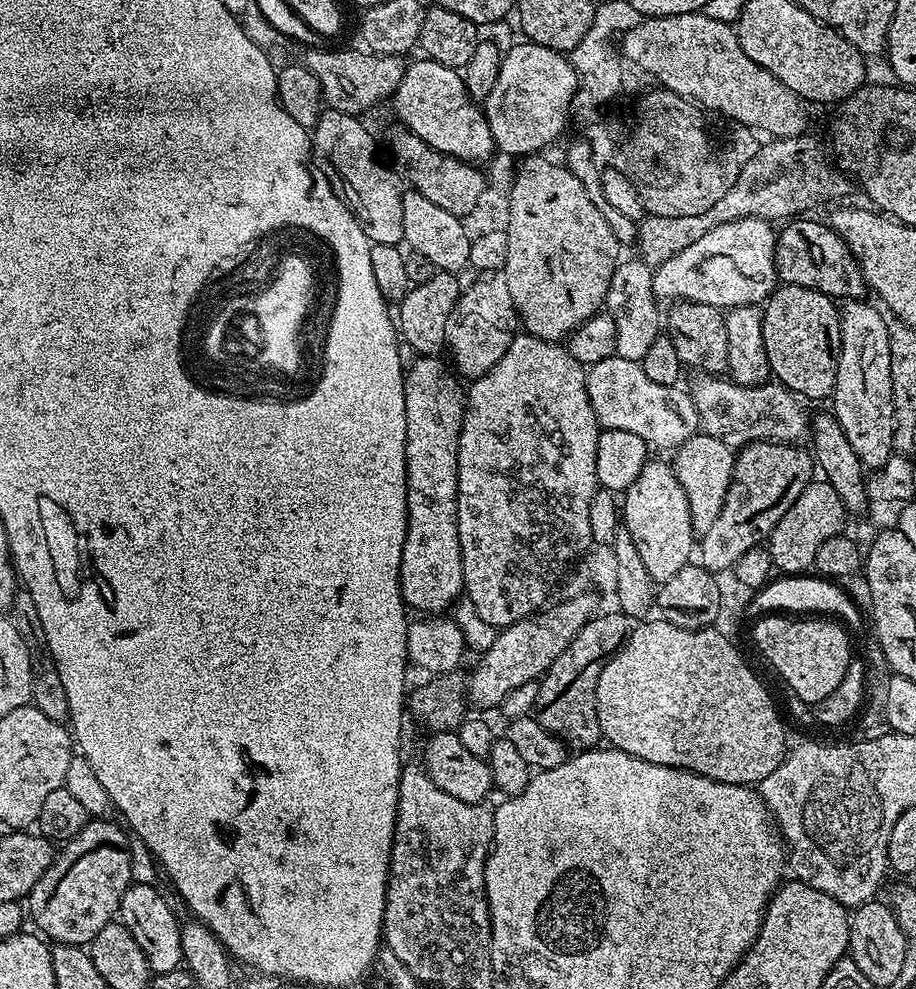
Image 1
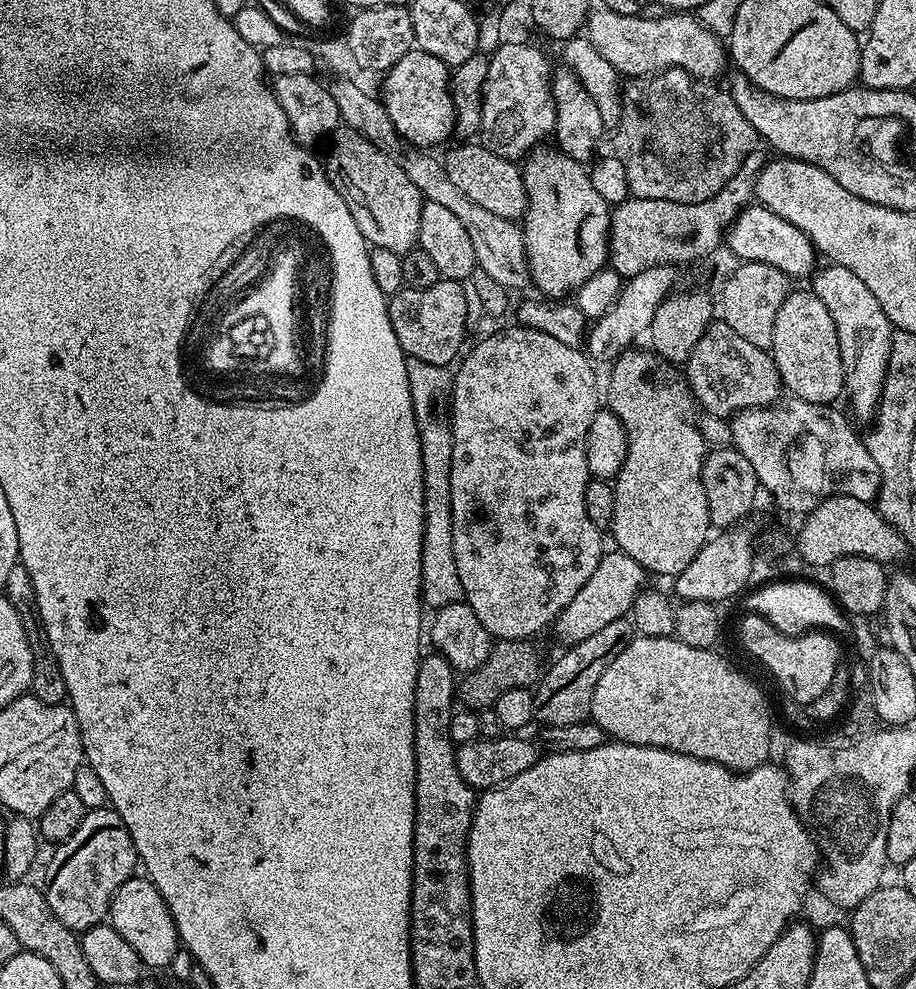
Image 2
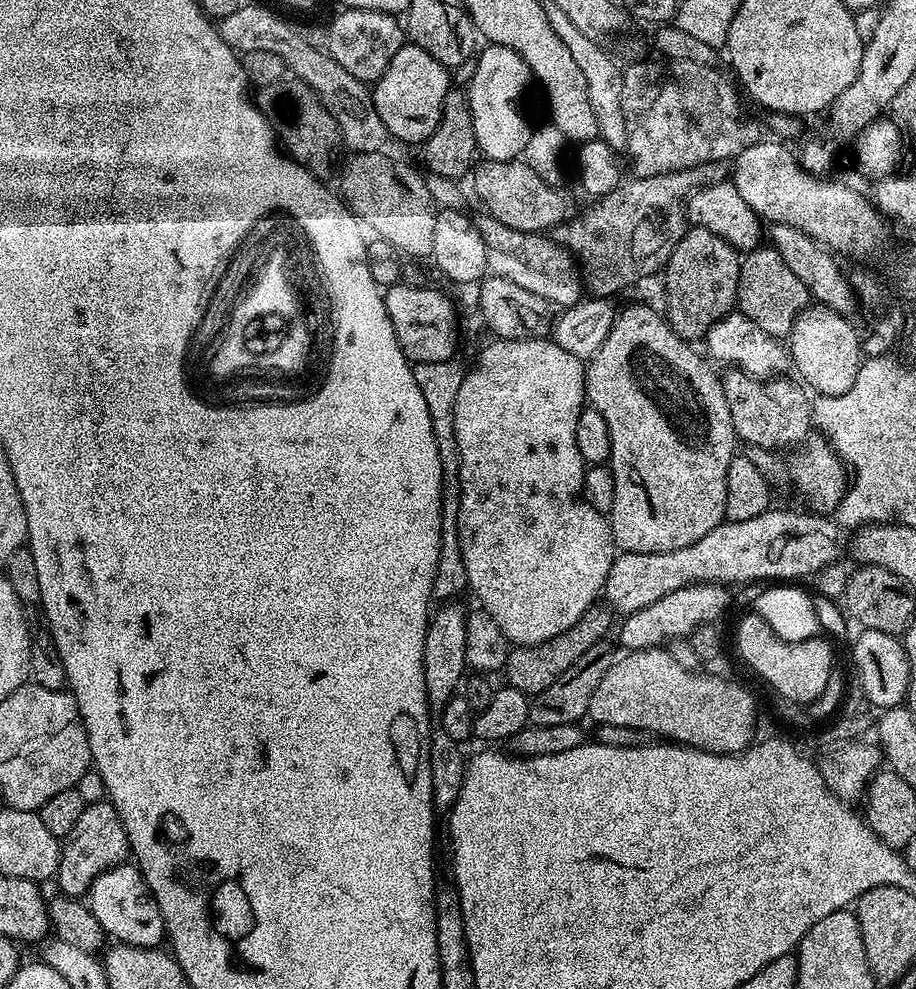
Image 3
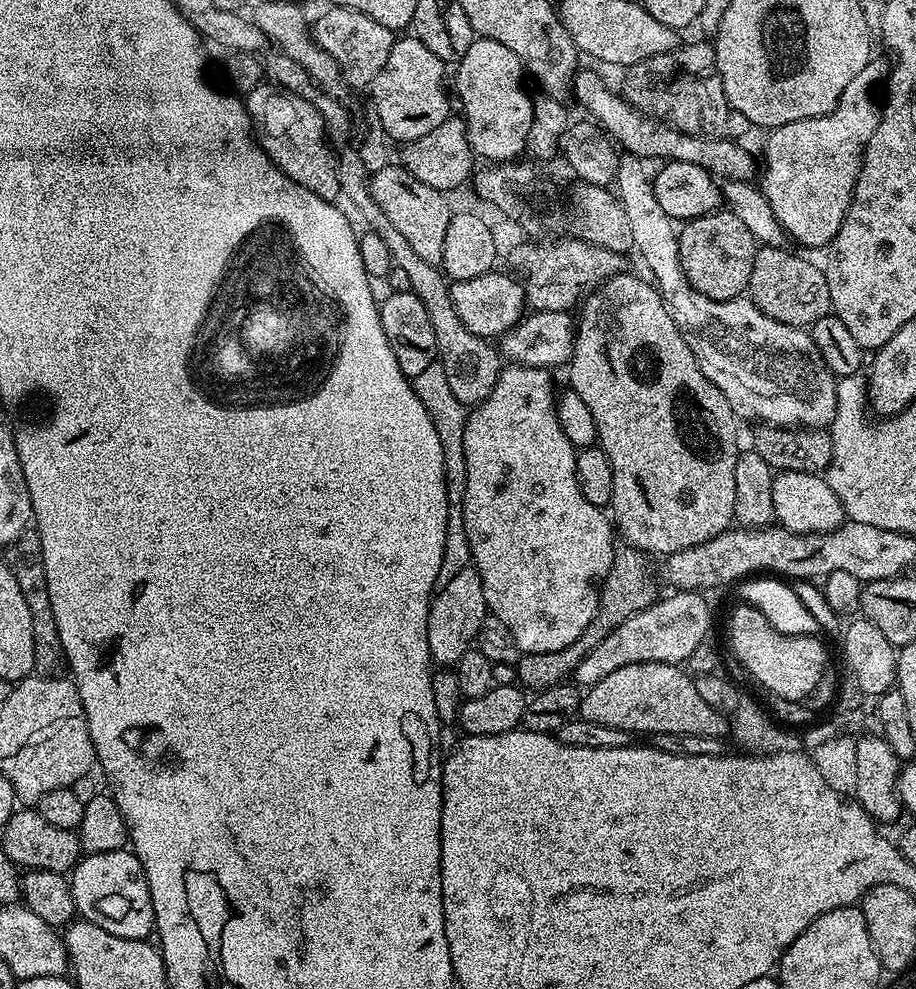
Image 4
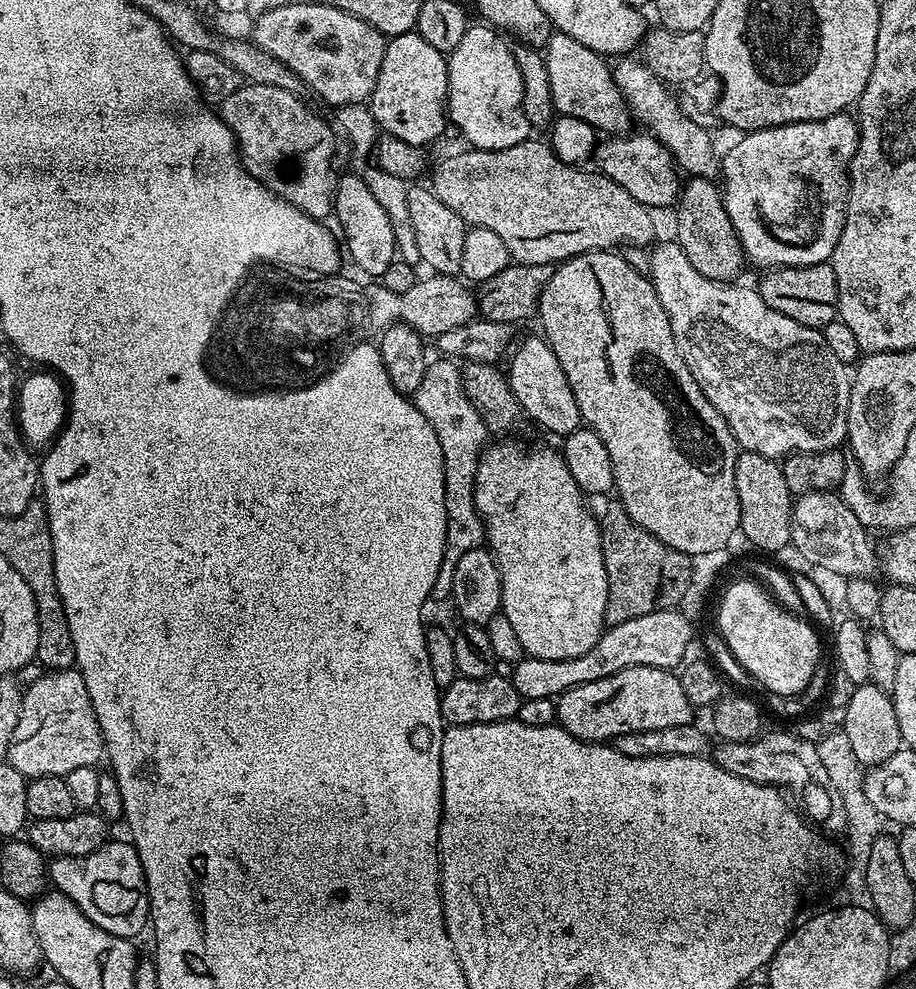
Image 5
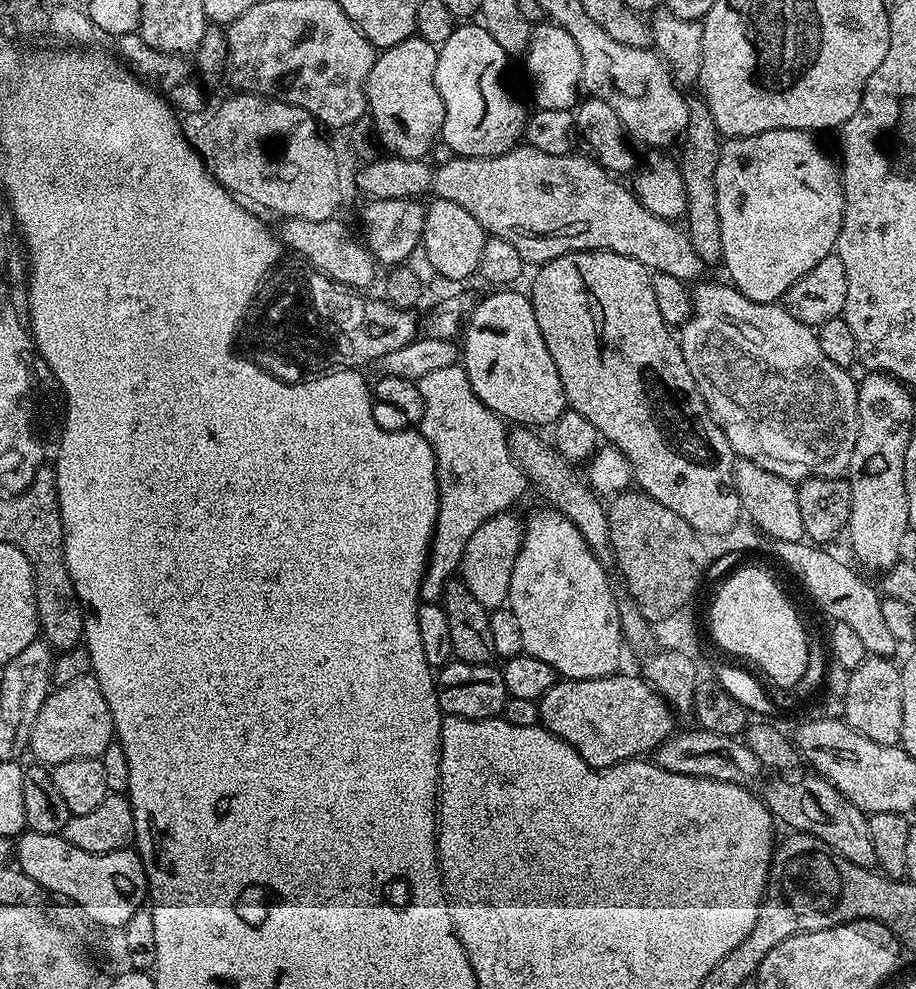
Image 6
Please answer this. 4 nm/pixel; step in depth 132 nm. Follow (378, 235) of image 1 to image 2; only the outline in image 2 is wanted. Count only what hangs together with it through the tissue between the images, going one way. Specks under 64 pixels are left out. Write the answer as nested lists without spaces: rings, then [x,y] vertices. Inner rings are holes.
[[[339,127],[330,137],[332,145],[326,156],[328,180],[338,190],[342,202],[354,214],[358,230],[372,248],[381,247],[403,256],[405,252],[417,247],[418,218],[425,199],[418,186],[410,182],[406,170],[394,162],[394,158],[384,149],[374,146],[353,128]]]

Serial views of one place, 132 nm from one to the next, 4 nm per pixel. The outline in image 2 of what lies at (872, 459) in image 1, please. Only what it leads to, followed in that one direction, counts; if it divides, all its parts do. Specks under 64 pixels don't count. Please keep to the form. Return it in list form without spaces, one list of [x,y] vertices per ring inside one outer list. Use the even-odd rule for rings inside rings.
[[[825,263],[811,277],[810,283],[810,290],[819,298],[822,306],[830,310],[830,318],[834,318],[834,330],[838,330],[844,392],[846,400],[848,396],[849,406],[852,407],[851,415],[871,421],[880,409],[884,379],[890,362],[890,346],[894,331],[890,318],[886,318],[886,310],[878,306],[878,298],[874,298],[870,289],[852,271],[846,270],[846,266]]]

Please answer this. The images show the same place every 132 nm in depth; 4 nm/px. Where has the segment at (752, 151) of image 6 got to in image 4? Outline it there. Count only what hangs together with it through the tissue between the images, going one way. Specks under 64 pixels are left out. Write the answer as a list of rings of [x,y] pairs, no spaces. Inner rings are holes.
[[[869,60],[862,74],[857,74],[850,86],[842,90],[834,110],[767,133],[764,177],[758,180],[758,187],[785,233],[808,248],[823,249],[831,244],[842,226],[864,160],[864,148],[874,130],[878,130],[881,109],[878,93],[889,71],[889,61]]]

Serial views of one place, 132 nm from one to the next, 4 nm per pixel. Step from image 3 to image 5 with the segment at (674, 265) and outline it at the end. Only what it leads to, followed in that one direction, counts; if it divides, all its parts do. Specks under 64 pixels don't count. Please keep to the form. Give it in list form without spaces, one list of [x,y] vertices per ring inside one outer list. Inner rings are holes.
[[[694,176],[683,181],[675,205],[676,236],[675,243],[690,258],[690,266],[711,280],[732,282],[743,268],[746,268],[744,251],[740,245],[738,234],[730,222],[730,214],[726,214],[726,206],[722,199],[721,189],[716,180],[706,180]]]

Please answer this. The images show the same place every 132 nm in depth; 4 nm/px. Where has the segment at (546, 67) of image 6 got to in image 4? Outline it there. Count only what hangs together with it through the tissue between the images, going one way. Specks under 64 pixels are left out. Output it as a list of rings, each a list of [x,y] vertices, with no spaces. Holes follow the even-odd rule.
[[[577,71],[571,91],[574,96],[576,92],[577,102],[589,112],[585,113],[629,156],[638,156],[648,162],[651,162],[655,156],[660,162],[669,160],[690,162],[694,166],[702,166],[702,170],[712,173],[713,177],[721,181],[753,179],[752,156],[735,139],[693,136],[672,127],[671,124],[657,122],[651,116],[645,116],[633,104],[629,104],[619,91],[611,92],[592,72]]]

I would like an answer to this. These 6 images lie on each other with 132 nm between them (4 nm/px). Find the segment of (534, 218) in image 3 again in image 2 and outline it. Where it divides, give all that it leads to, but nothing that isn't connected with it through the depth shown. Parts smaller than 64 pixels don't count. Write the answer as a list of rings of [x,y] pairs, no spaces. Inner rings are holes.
[[[460,142],[460,145],[448,157],[443,157],[442,163],[446,174],[450,176],[450,182],[454,182],[454,186],[458,186],[458,190],[462,190],[462,194],[466,194],[466,198],[470,198],[470,202],[478,202],[478,206],[490,210],[490,214],[498,214],[498,218],[519,221],[528,208],[521,165],[515,160],[507,160],[505,156],[494,154],[483,143],[472,143],[476,142]]]

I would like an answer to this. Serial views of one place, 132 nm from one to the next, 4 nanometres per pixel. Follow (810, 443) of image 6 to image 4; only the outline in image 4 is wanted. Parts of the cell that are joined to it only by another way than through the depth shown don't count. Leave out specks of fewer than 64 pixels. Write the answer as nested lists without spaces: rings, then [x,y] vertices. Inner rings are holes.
[[[621,155],[614,181],[614,192],[622,210],[626,210],[630,231],[634,233],[632,247],[637,253],[640,251],[640,256],[648,267],[647,275],[660,291],[664,304],[670,310],[670,318],[674,318],[674,326],[678,326],[678,334],[686,338],[686,346],[690,346],[702,374],[706,374],[706,378],[710,378],[710,382],[714,382],[714,386],[718,386],[722,395],[732,403],[737,417],[744,419],[745,416],[748,420],[760,420],[756,422],[761,425],[803,426],[809,430],[827,429],[835,414],[837,377],[833,376],[826,366],[818,346],[814,346],[811,335],[805,329],[795,328],[764,316],[762,310],[758,310],[758,306],[752,303],[751,299],[715,300],[706,298],[706,294],[690,286],[680,265],[680,241],[674,221],[666,214],[666,210],[662,210],[662,206],[658,206],[650,172],[648,176],[644,167],[646,164],[641,157]]]

